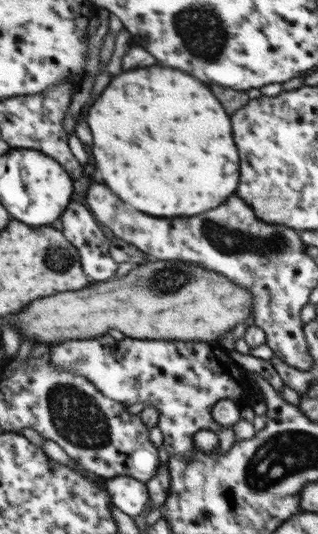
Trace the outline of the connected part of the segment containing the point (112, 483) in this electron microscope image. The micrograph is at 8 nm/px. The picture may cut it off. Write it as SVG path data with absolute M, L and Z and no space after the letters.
M119 475L106 479L105 486L112 504L130 517L141 514L150 500L146 483L135 478Z

